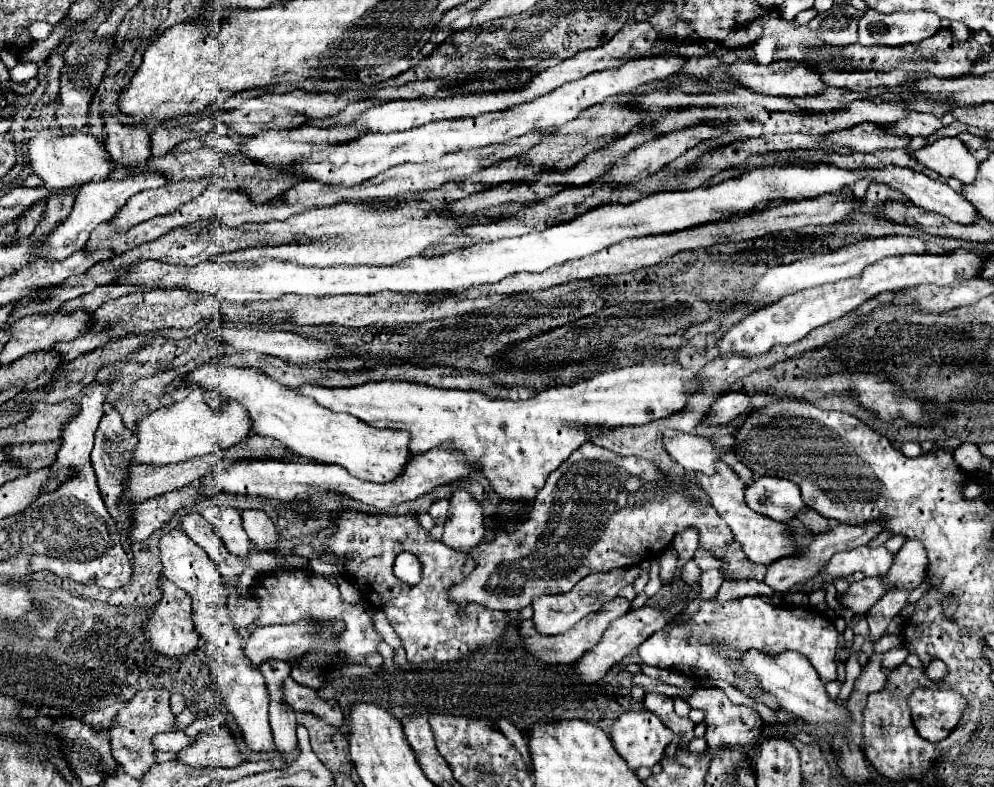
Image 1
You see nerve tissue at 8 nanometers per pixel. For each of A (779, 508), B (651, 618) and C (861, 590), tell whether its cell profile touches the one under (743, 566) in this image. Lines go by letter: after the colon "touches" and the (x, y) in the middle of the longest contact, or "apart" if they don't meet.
A: apart
B: apart
C: apart

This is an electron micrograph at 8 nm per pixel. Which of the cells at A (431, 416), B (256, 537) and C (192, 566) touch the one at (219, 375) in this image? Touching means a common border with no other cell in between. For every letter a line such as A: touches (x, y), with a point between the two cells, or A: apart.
A: touches (359, 419)
B: apart
C: apart

